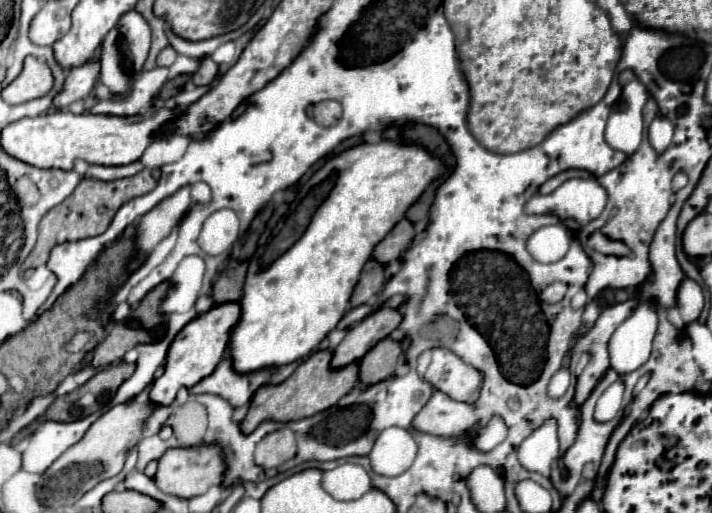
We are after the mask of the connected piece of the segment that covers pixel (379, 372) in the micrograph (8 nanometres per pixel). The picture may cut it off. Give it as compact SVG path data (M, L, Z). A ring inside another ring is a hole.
M383 339L379 341L363 359L359 365L359 381L361 383L379 383L393 375L397 359L403 353L403 343L401 341L389 341Z

